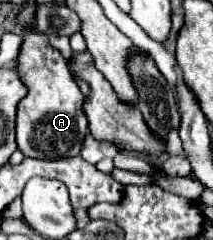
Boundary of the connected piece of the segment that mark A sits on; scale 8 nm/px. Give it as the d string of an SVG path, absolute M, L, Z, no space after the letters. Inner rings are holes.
M38 29L24 33L24 43L16 59L18 73L28 87L28 95L18 103L16 141L26 157L36 159L62 159L80 155L82 141L88 133L88 119L84 115L84 95L78 89L68 61L48 43L46 35Z

